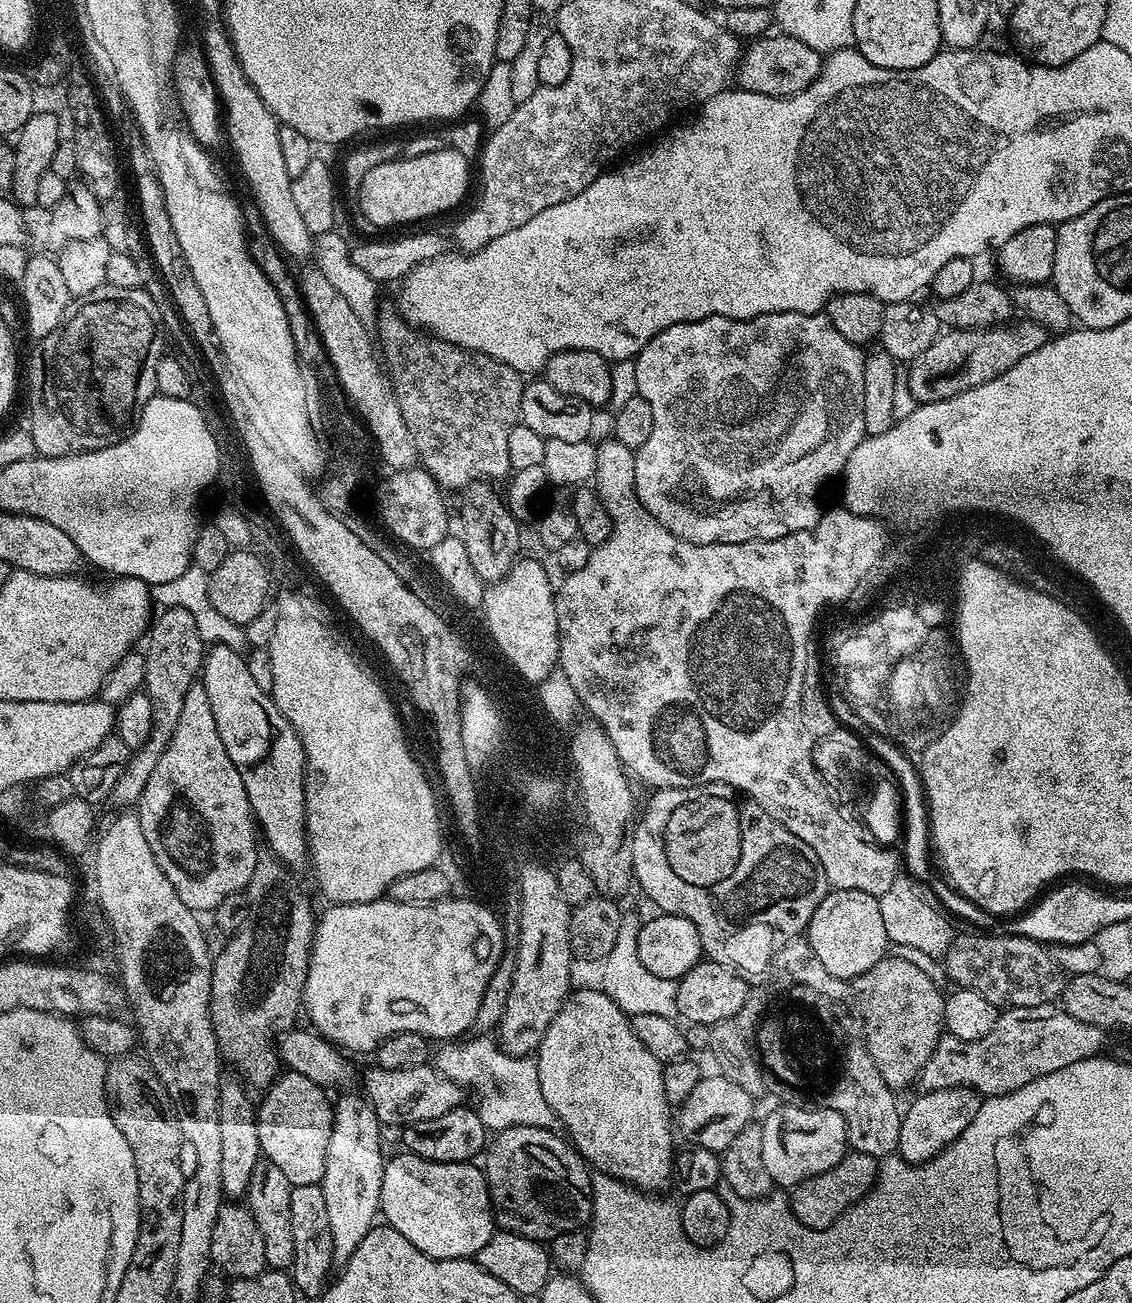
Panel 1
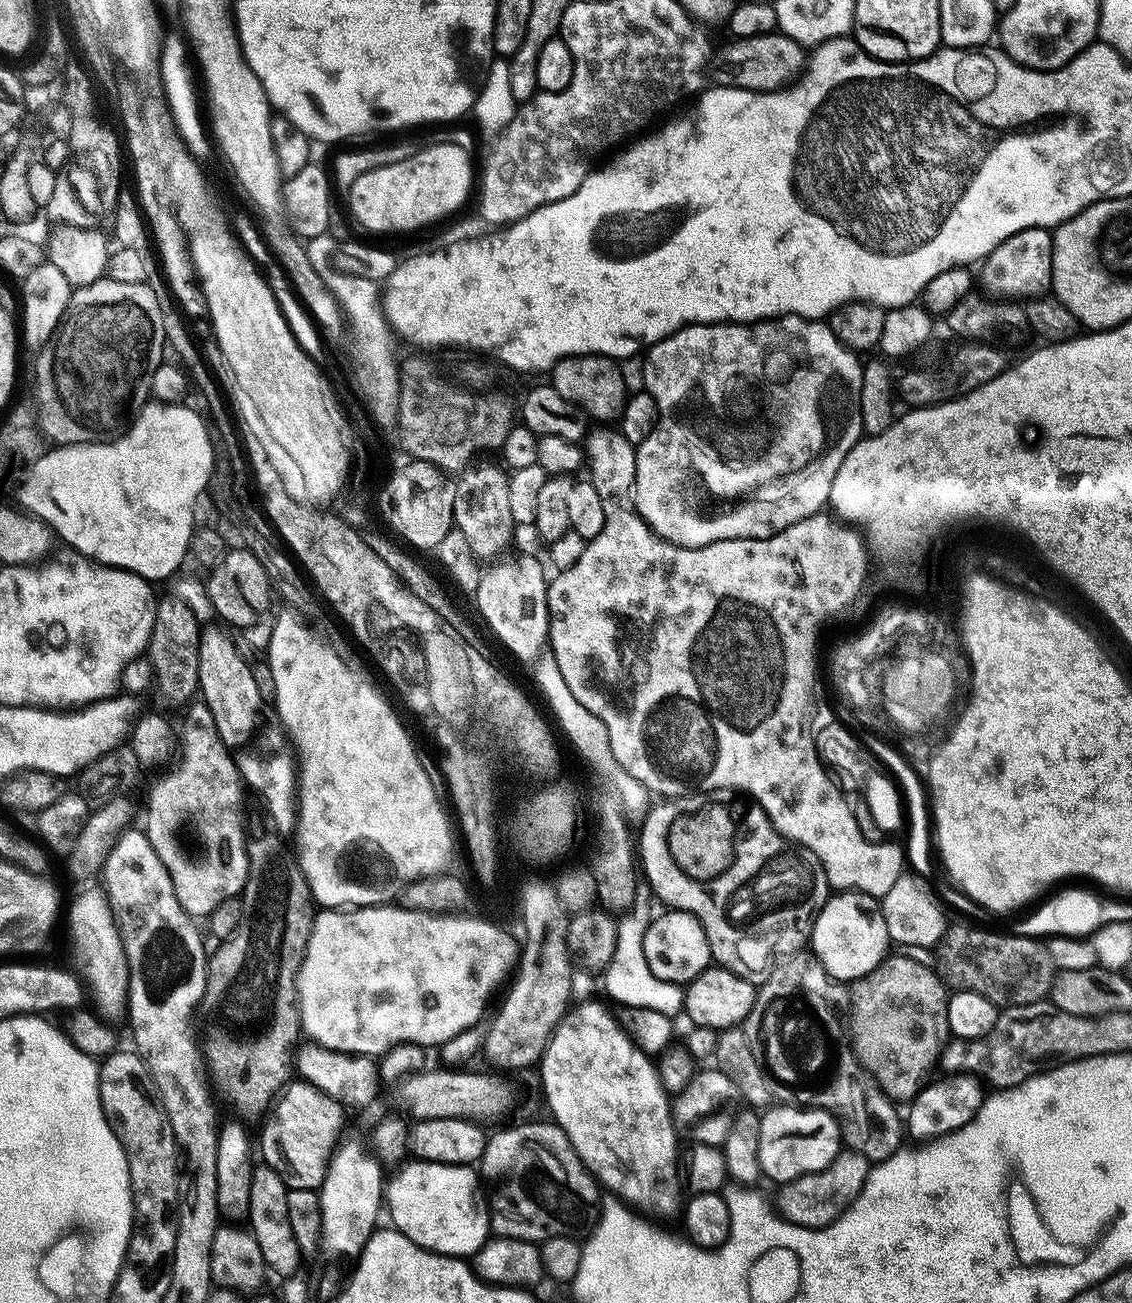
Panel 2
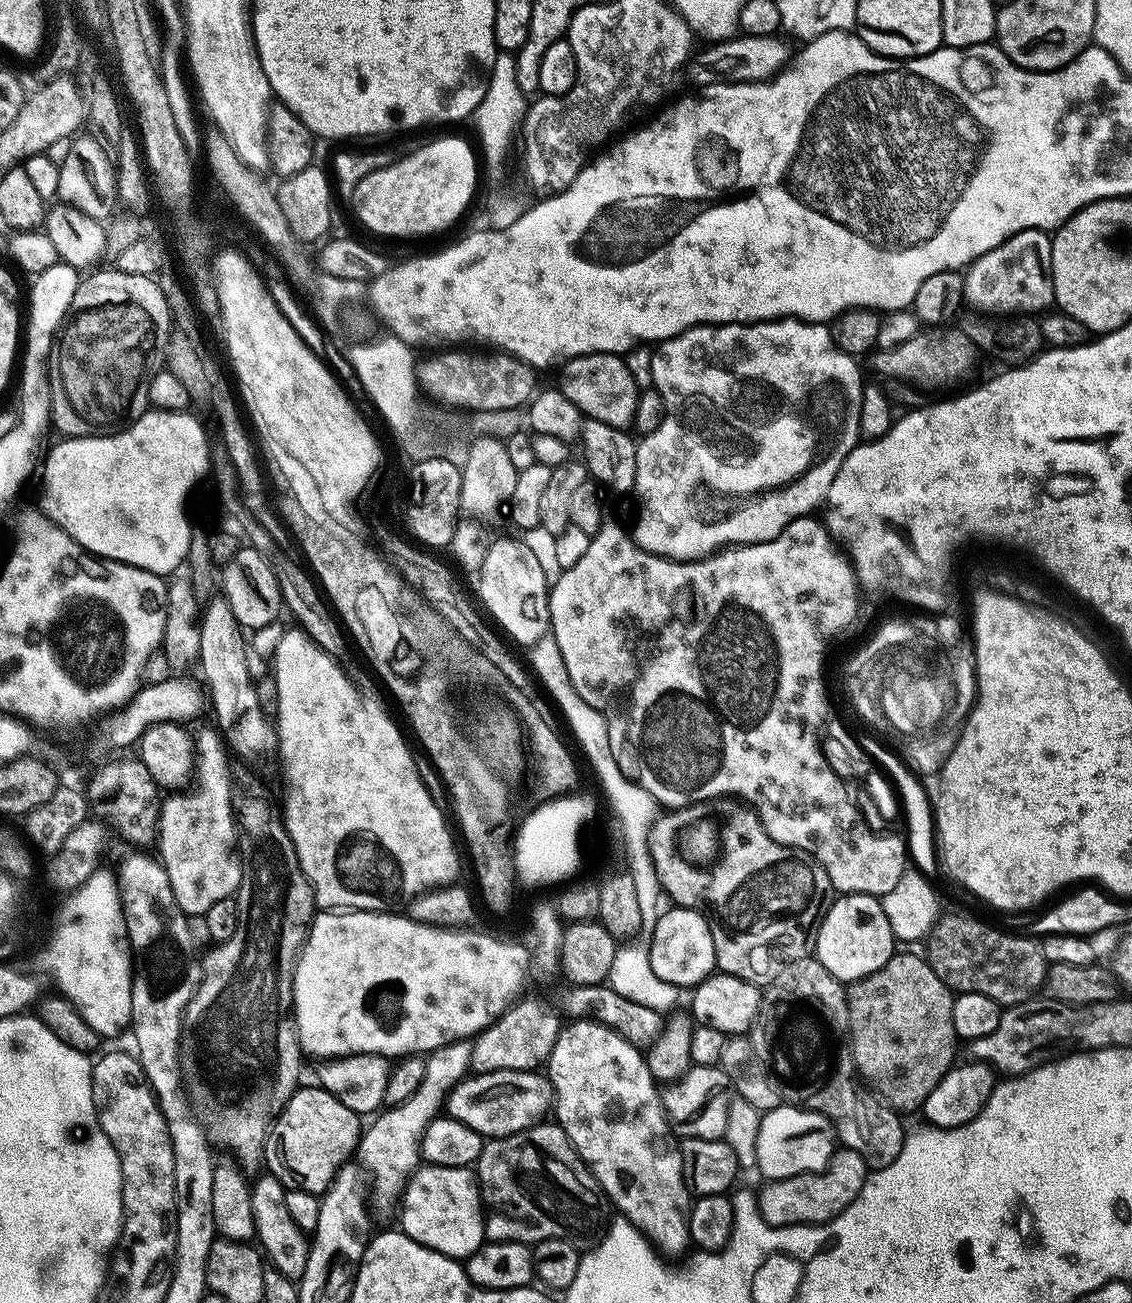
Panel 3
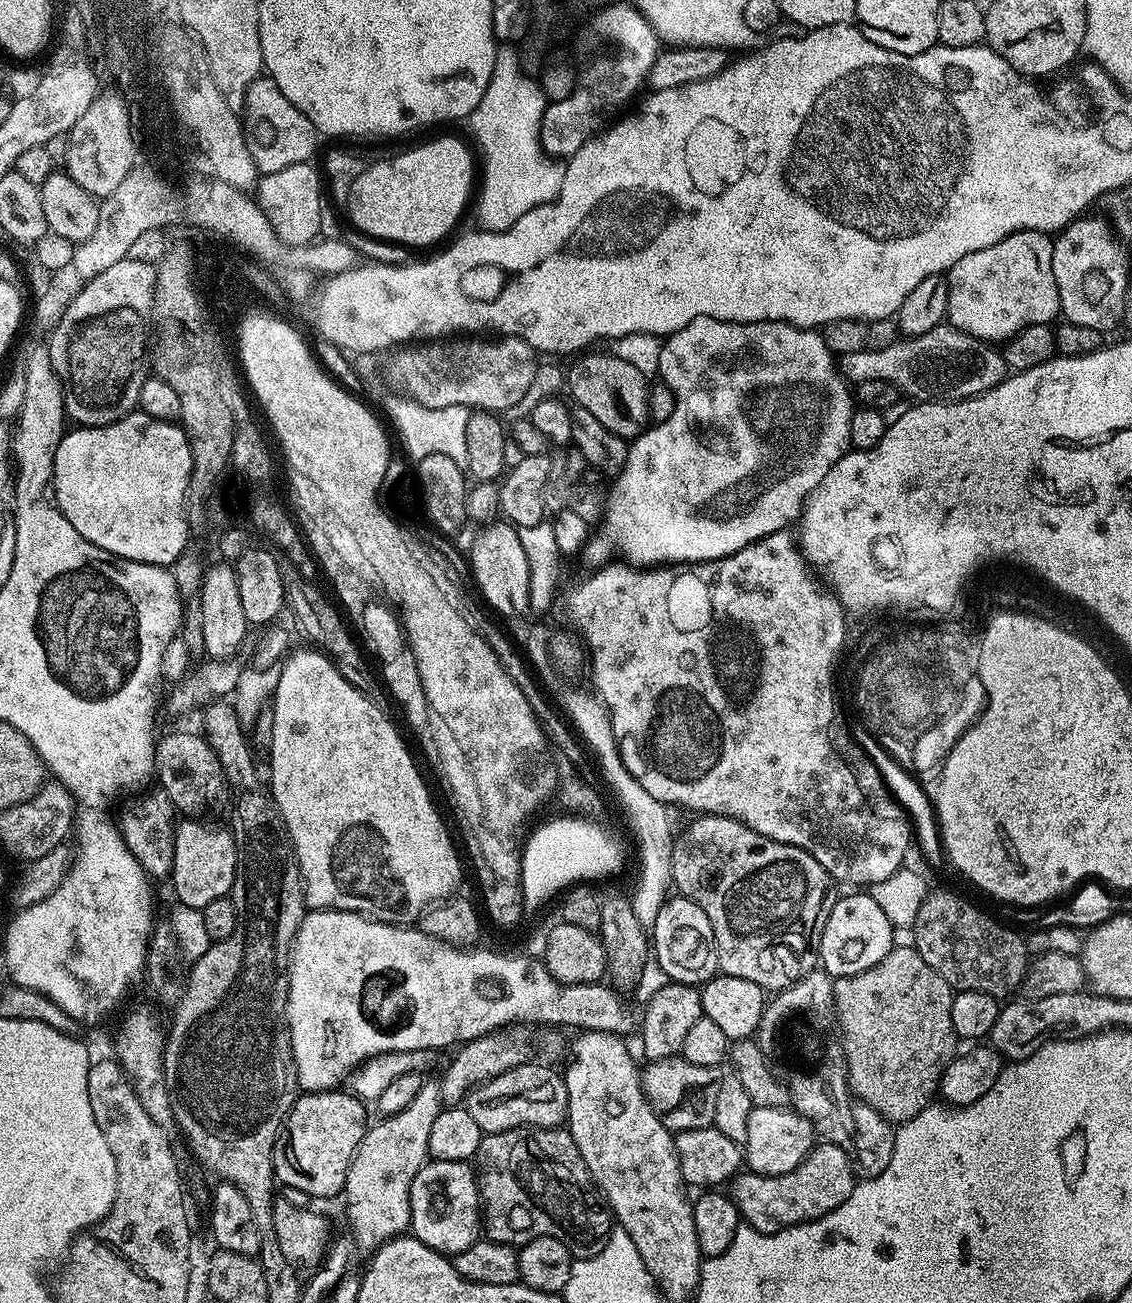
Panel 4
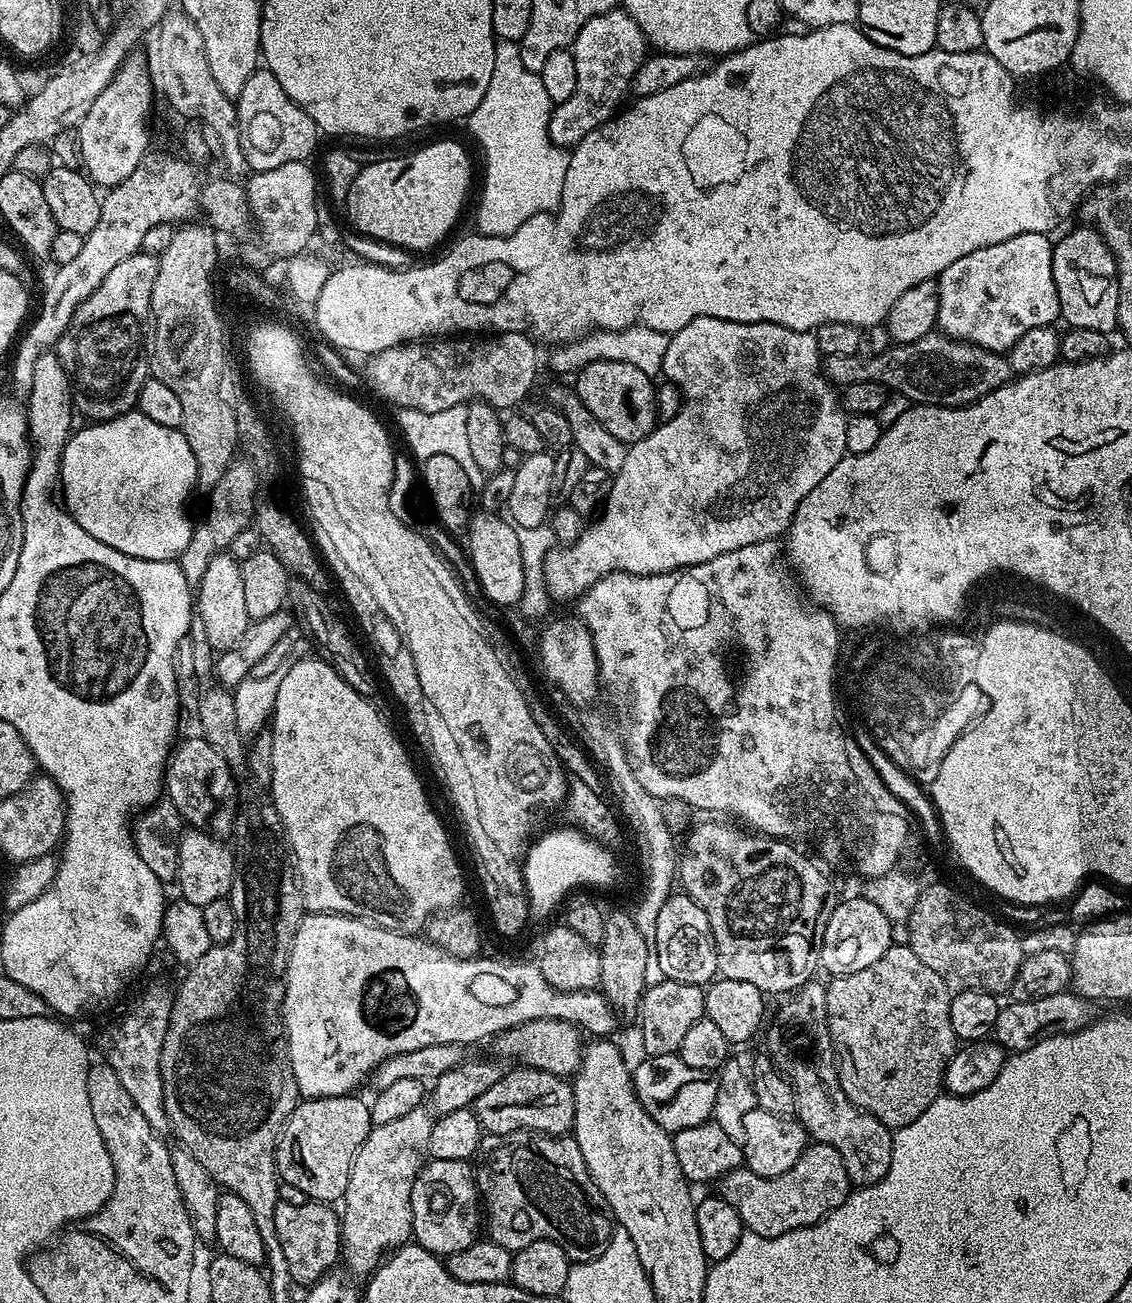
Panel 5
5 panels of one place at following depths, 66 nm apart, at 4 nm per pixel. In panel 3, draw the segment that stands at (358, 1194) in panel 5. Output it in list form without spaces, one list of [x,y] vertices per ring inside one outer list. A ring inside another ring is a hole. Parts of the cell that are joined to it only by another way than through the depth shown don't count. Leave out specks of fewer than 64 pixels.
[[[456,1040],[452,1044],[427,1053],[426,1059],[428,1069],[422,1086],[418,1086],[418,1090],[414,1090],[414,1094],[406,1098],[406,1102],[385,1107],[375,1117],[377,1120],[369,1128],[367,1125],[363,1129],[360,1138],[358,1160],[360,1156],[359,1163],[370,1181],[371,1207],[373,1209],[376,1207],[380,1212],[397,1211],[404,1190],[408,1187],[408,1181],[411,1180],[413,1172],[421,1167],[420,1143],[426,1126],[435,1120],[441,1109],[445,1107],[448,1093],[469,1075],[472,1046],[468,1040]]]

